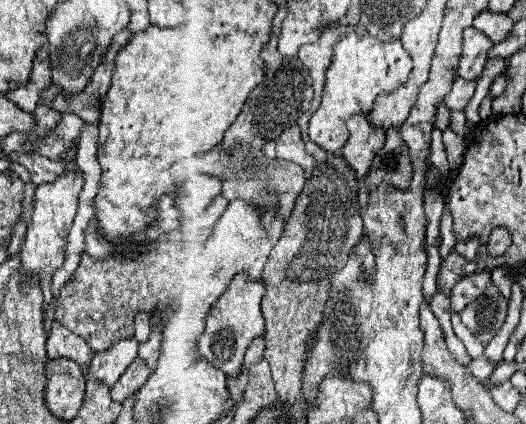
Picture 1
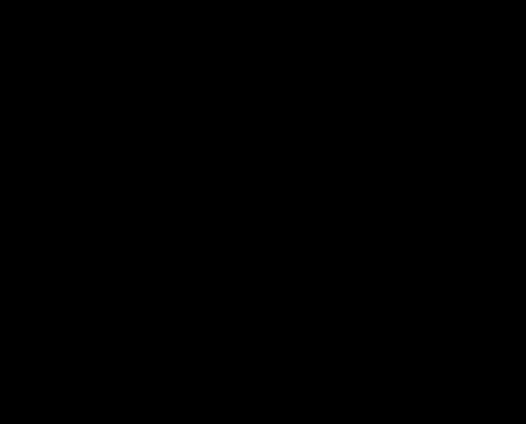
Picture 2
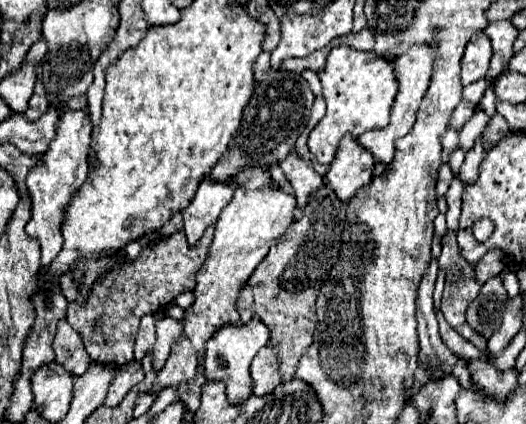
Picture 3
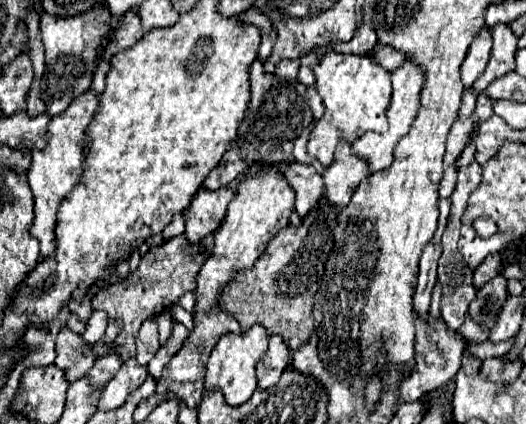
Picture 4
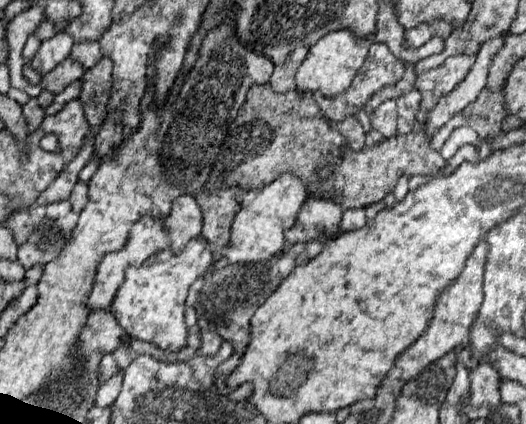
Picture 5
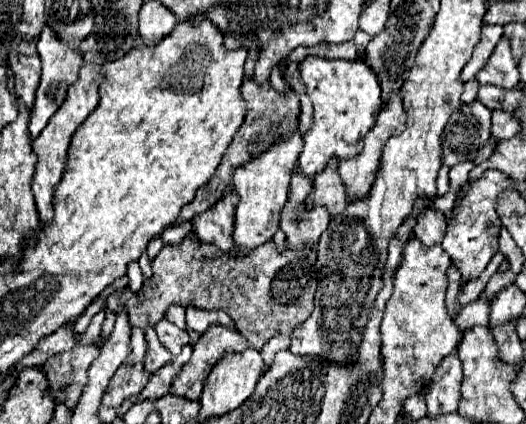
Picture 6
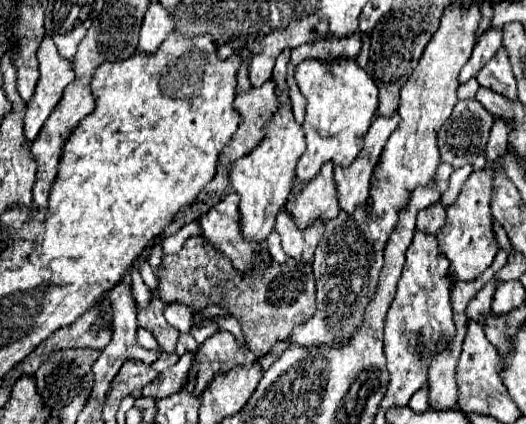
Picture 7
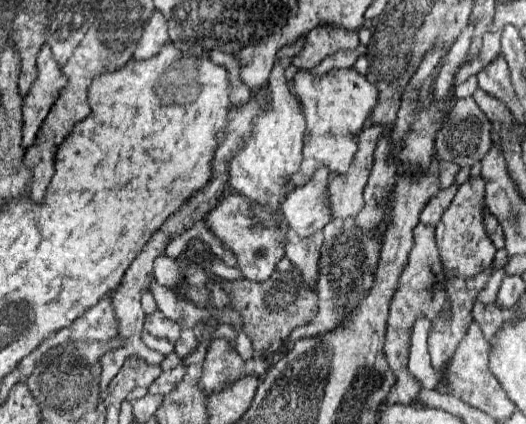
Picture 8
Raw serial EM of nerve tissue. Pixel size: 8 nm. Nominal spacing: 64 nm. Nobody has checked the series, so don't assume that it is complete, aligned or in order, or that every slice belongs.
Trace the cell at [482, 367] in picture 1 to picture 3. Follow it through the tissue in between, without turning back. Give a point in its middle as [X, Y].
[508, 359]

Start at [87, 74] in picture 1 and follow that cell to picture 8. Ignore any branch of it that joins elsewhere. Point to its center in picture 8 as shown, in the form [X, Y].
[43, 92]

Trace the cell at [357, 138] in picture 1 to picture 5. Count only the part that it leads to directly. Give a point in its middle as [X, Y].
[184, 221]

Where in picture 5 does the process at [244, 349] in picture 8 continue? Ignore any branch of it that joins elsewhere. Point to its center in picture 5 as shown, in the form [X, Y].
[352, 130]

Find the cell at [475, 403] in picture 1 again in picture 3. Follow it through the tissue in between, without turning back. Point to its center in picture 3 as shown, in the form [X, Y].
[431, 347]

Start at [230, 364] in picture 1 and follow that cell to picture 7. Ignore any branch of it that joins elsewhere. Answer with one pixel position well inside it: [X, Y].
[228, 394]

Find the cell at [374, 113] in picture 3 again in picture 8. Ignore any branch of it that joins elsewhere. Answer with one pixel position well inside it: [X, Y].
[336, 106]

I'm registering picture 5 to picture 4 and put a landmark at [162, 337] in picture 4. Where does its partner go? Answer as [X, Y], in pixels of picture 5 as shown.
[392, 116]

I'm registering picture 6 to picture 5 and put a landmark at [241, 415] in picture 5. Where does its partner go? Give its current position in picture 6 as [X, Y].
[235, 10]

